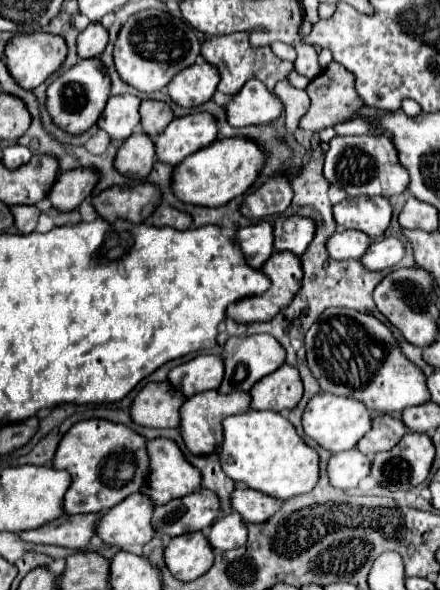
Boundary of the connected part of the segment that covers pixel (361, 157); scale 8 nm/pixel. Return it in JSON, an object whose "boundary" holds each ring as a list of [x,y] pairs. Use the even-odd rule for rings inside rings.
{"boundary":[[[351,135],[333,137],[329,141],[329,151],[325,153],[323,175],[331,185],[341,185],[349,197],[393,197],[401,195],[409,187],[409,175],[403,171],[395,155],[395,145],[389,135]]]}

